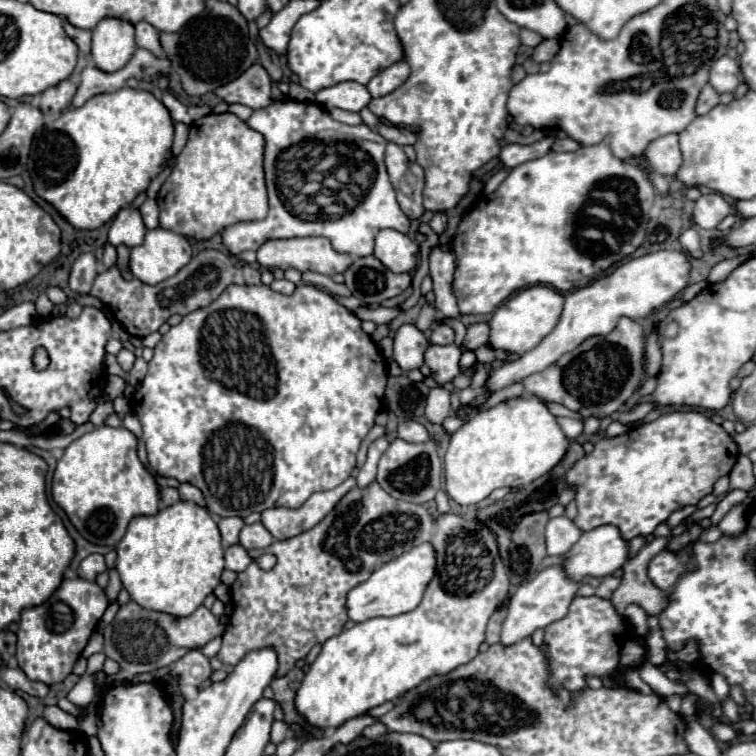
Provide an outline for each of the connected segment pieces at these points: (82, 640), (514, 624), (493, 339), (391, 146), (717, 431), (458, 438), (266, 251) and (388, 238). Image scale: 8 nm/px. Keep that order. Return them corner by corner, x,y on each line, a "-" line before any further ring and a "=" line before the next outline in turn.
77,577
65,579
43,605
21,611
21,623
17,631
17,663
21,671
25,671
29,679
47,685
59,683
71,675
75,661
81,657
81,651
93,635
107,605
109,601
97,583
=
559,565
547,567
541,573
537,573
535,579
531,579
529,583
523,583
509,601
509,607
507,607
509,613
507,613
507,619
503,621
503,631
501,631
501,645
511,647
521,639
531,637
537,629
545,629
553,621
563,619
567,615
567,607
573,601
579,585
581,583
567,579
=
535,285
535,287
515,293
511,299
507,299
503,305
499,305
495,309
495,313
489,321
489,327
491,327
489,345
493,349
513,351
513,353
521,353
521,355
531,351
559,323
563,303
565,303
565,297
557,289
547,287
547,285
=
387,143
385,151
385,165
389,171
389,179
393,183
393,189
399,195
405,195
407,199
399,199
399,207
407,217
421,217
425,213
423,209
423,185
425,185
425,173
417,163
411,163
403,148
395,143
=
673,411
659,419
629,429
619,437
603,437
595,443
593,451
579,459
565,475
565,483
575,491
577,517
573,523
581,531
591,531
605,523
615,525
625,541
633,537
649,537
657,525
665,523
673,511
687,505
697,505
705,495
713,493
713,485
721,475
729,475
739,457
737,443
725,433
725,429
713,423
699,411
=
509,399
497,407
479,411
469,423
453,433
444,459
447,495
459,505
477,505
499,487
515,489
529,485
549,473
563,459
567,447
567,437
541,399
=
303,237
303,239
271,239
267,243
263,243
257,251
257,259
259,265
263,267
293,267
297,271
317,271
323,275
335,275
335,273
343,273
351,263
353,257
347,253
339,253
333,249
333,245
329,243
329,239
325,237
=
383,229
375,237
375,253
393,273
413,273
419,261
419,245
395,229

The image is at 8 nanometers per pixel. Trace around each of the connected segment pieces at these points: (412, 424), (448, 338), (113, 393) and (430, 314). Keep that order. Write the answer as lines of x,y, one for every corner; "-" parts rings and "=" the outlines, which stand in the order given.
403,421
403,423
399,423
399,437
403,441
409,441
409,443
425,443
425,441
431,439
431,435
425,429
425,425
421,425
417,421
=
437,325
433,329
433,333
431,333
431,343
449,345
449,343
453,343
453,337
455,337
455,333
453,333
453,329
449,325
=
109,375
109,381
107,381
107,387
105,387
105,395
109,401
113,401
115,397
121,397
123,395
123,389
125,389
125,381
117,375
=
423,303
421,313
419,313
419,319
417,319
417,323
421,323
419,329
423,329
423,327
431,327
431,325
435,323
437,315
439,315
439,311
437,311
431,303

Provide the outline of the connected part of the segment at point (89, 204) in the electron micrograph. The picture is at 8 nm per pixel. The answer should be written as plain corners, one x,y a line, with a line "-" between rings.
123,87
115,93
95,95
81,107
69,107
57,119
39,129
33,137
27,171
35,193
51,203
75,229
97,229
111,221
123,207
129,207
133,199
163,171
171,157
171,143
173,121
165,105
147,91

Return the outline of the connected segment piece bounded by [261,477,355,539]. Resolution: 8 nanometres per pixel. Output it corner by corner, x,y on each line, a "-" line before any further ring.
349,477
345,483
341,483
331,491
313,493
299,509
285,509
285,507
267,509
261,513
261,523
275,539
297,537
315,527
351,487
355,487
355,477

